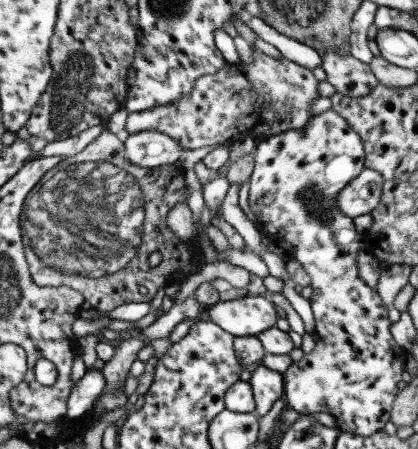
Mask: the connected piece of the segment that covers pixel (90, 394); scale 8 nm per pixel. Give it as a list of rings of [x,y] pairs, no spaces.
[[[92,368],[87,370],[80,382],[71,388],[70,396],[66,400],[66,421],[78,423],[84,414],[92,408],[94,401],[100,396],[106,386],[106,380],[101,371]]]

